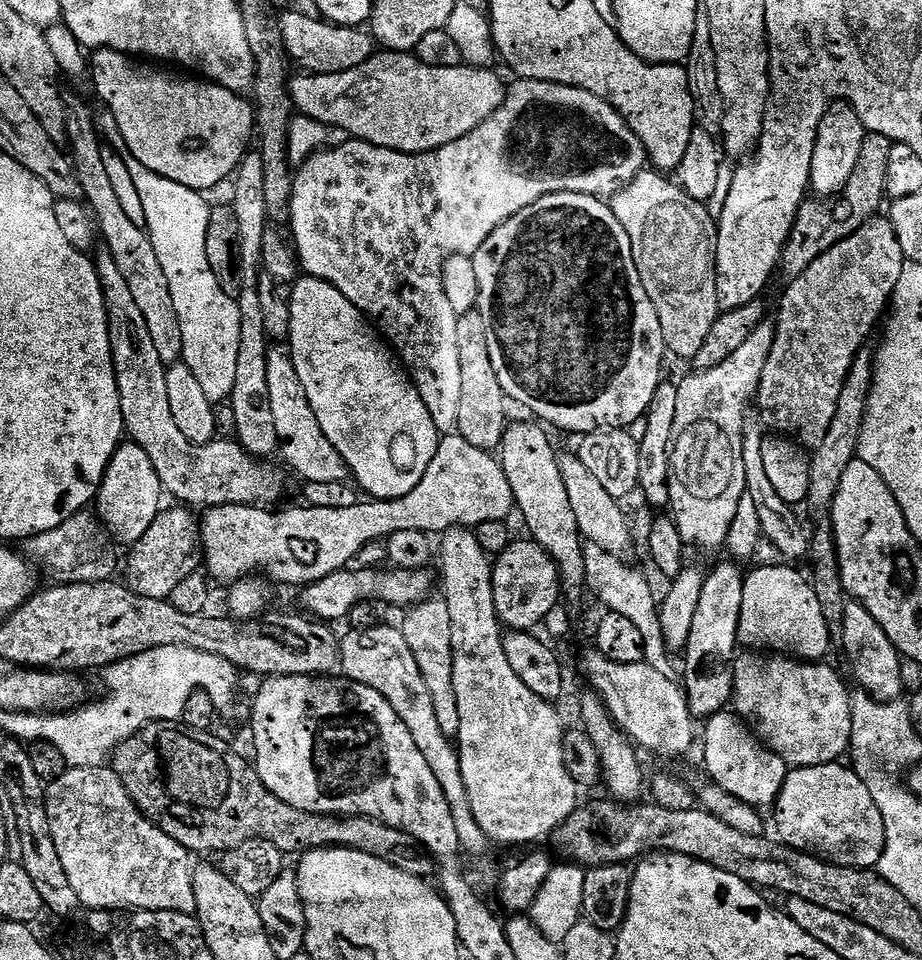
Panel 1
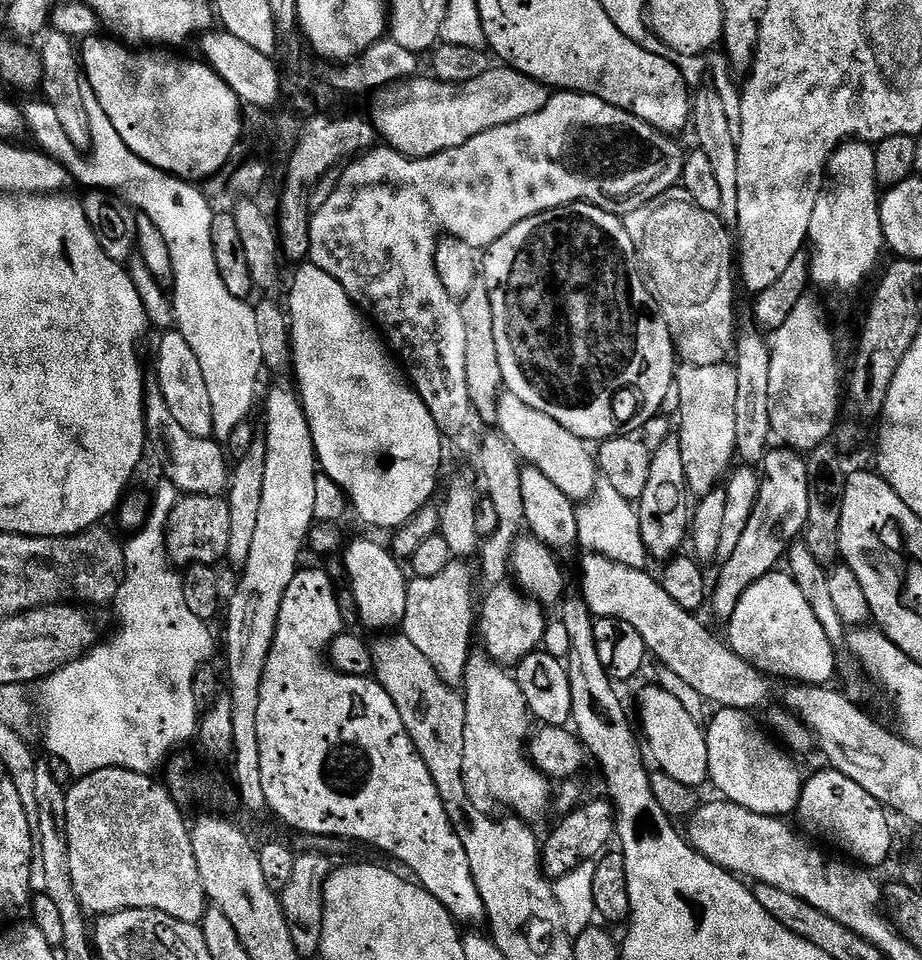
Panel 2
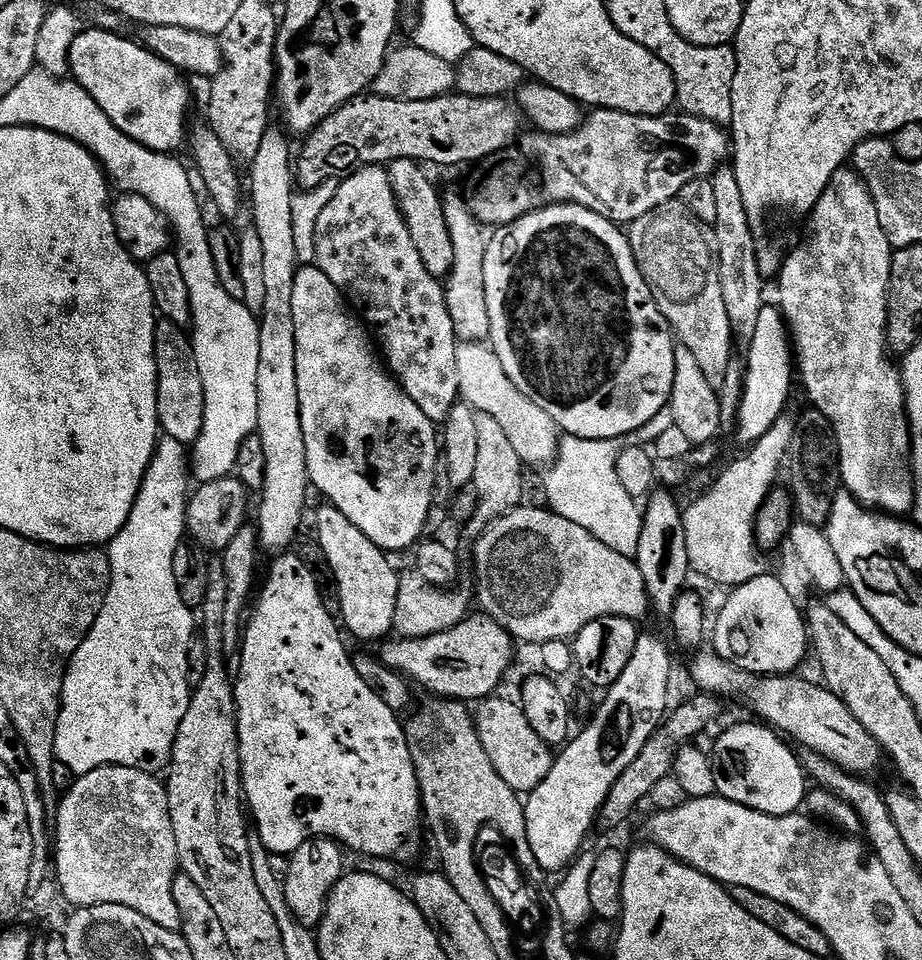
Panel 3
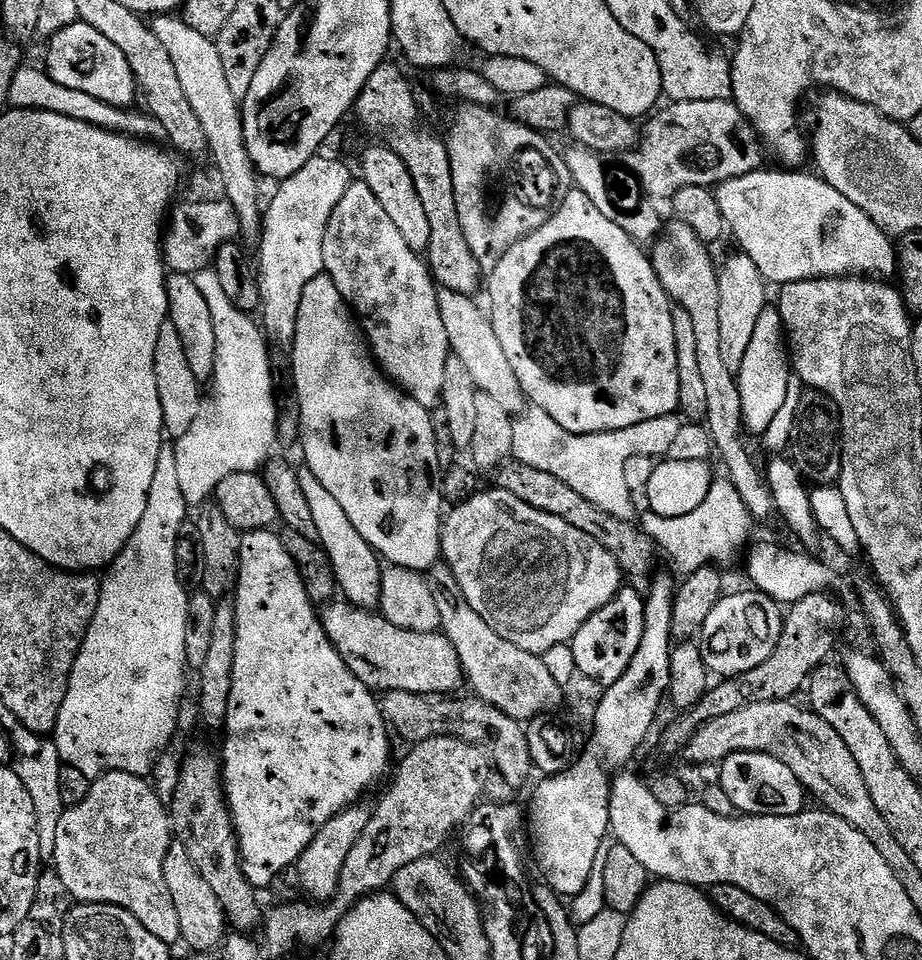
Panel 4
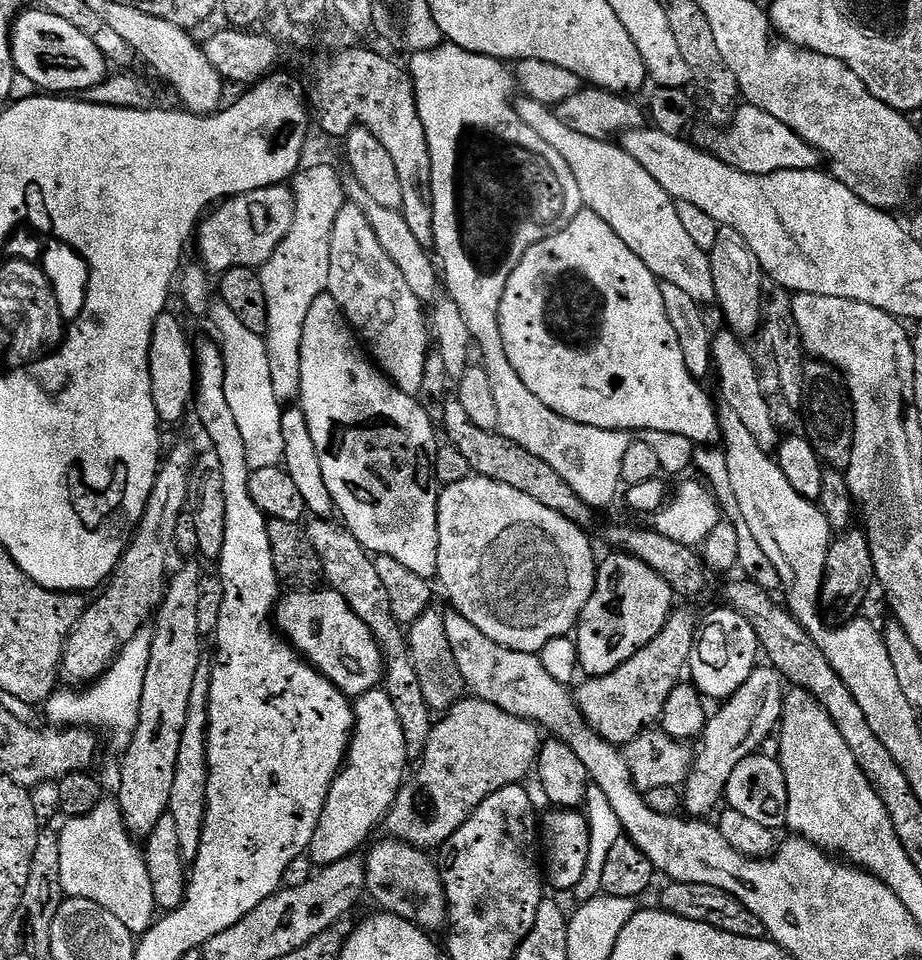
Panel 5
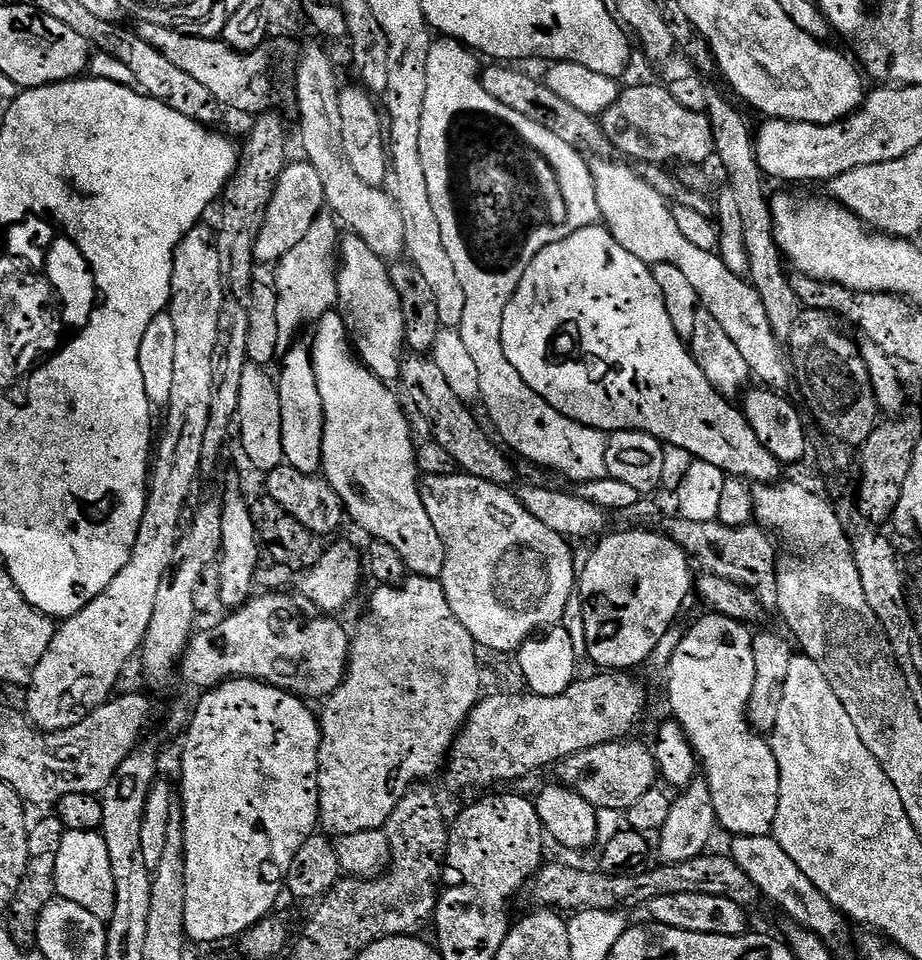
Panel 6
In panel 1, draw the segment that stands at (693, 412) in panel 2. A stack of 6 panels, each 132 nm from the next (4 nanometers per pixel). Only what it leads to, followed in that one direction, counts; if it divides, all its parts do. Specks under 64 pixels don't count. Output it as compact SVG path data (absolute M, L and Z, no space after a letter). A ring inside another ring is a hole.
M775 323L760 324L746 338L746 343L735 354L730 354L726 362L714 366L705 372L696 372L678 384L678 414L674 418L674 439L672 457L668 471L670 486L670 516L685 541L697 544L700 548L720 548L729 543L732 523L738 514L739 502L748 491L746 486L746 462L742 460L742 442L744 425L749 419L748 403L757 399L766 360L770 357L776 334Z

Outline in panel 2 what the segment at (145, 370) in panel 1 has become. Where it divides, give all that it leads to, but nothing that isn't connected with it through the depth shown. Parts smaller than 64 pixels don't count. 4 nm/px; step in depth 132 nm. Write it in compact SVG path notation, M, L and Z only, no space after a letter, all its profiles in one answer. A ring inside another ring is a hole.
M154 382L144 389L144 426L147 439L156 443L156 448L164 459L163 475L180 494L219 496L227 489L230 464L224 461L225 449L215 439L186 434L186 430L174 422L162 390Z

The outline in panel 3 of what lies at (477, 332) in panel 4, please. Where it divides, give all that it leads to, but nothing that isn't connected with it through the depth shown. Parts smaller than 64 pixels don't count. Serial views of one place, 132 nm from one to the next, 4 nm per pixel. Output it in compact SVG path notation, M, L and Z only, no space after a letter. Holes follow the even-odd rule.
M460 342L456 345L456 357L458 358L458 382L460 383L460 395L463 403L469 404L477 412L490 414L502 425L502 434L510 438L514 451L525 465L544 464L556 459L556 450L560 446L562 433L556 427L554 418L542 410L502 370L502 362L498 362L498 354L484 342Z

